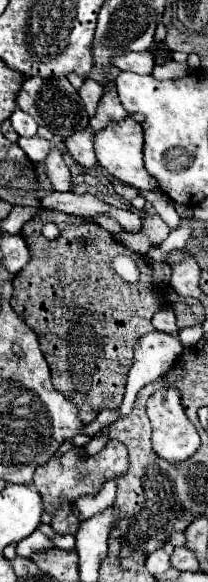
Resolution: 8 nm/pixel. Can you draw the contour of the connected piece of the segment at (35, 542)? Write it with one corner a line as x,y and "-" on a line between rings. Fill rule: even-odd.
35,529
35,533
31,533
29,537
25,537
23,541
17,543
16,553
29,559
35,551
39,551
39,549
51,549
51,547
53,547
53,543
49,541
49,537
45,537
39,529

